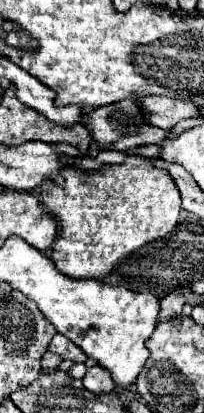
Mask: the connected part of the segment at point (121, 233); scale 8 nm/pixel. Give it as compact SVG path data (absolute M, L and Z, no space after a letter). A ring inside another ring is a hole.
M128 157L120 165L104 165L102 171L80 171L80 169L64 169L66 185L58 187L52 181L44 181L40 195L42 203L56 217L60 225L60 235L52 245L52 261L62 273L72 279L96 279L104 281L120 259L132 255L140 247L150 241L158 241L168 235L178 225L178 215L182 211L180 191L168 171L154 167L150 161L142 157Z

